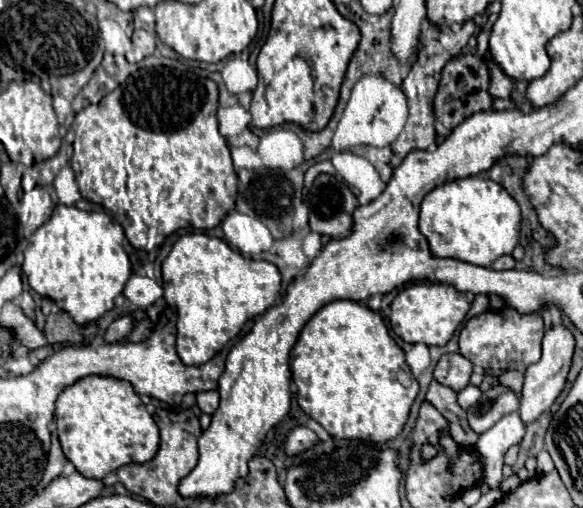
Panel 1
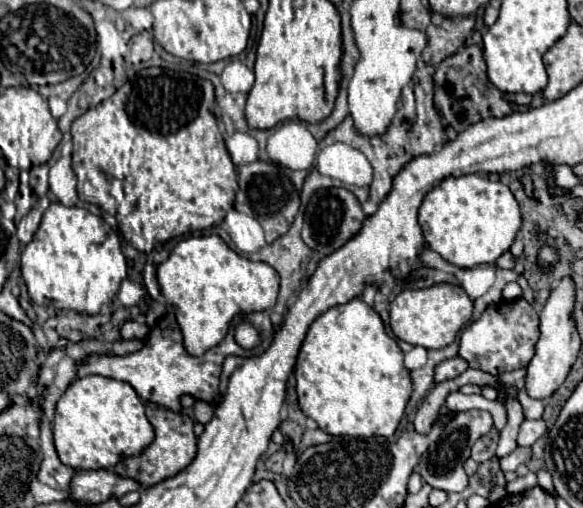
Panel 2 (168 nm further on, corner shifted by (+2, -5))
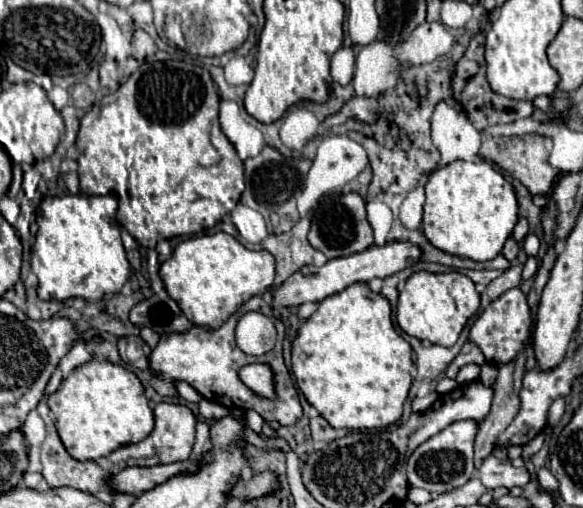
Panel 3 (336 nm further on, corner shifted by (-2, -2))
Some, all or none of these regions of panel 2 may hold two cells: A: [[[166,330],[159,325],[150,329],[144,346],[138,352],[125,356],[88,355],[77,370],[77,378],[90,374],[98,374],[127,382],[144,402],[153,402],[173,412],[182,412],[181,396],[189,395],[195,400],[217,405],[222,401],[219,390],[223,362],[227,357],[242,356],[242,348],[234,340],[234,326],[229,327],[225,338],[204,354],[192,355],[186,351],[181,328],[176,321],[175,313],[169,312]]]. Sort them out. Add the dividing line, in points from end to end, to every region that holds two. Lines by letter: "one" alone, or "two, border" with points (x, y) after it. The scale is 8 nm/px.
A: one

